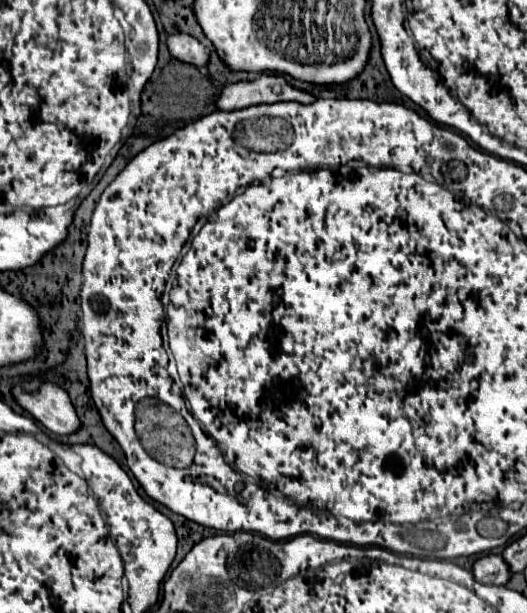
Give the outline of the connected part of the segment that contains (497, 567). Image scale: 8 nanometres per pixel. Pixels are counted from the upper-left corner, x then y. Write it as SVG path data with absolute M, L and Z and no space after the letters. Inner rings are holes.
M496 554L478 558L472 564L472 574L474 574L474 580L482 584L496 584L496 586L506 584L510 578L510 570L506 568L502 556L496 556Z

